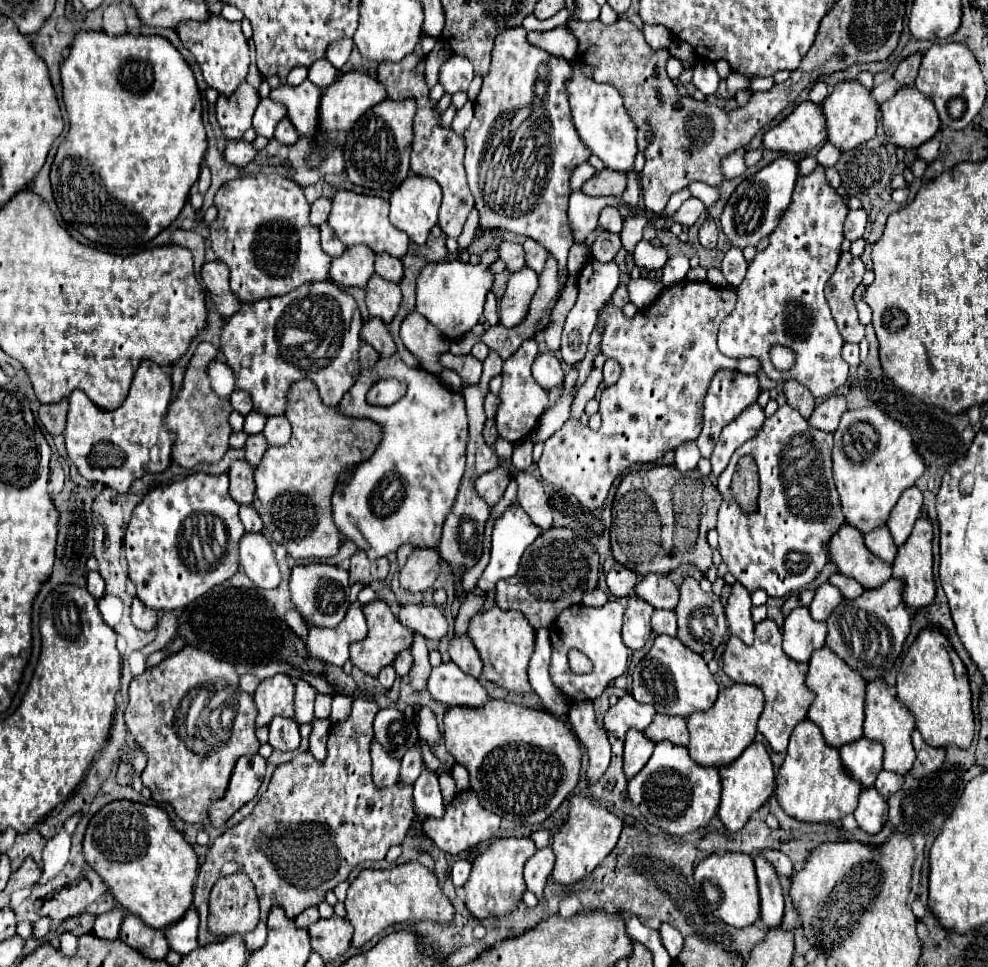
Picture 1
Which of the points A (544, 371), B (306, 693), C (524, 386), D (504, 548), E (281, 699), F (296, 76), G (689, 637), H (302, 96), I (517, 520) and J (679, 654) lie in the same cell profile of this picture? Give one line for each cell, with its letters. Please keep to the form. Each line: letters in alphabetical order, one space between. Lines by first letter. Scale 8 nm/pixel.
A
B
C
D I
E
F
G
H
J

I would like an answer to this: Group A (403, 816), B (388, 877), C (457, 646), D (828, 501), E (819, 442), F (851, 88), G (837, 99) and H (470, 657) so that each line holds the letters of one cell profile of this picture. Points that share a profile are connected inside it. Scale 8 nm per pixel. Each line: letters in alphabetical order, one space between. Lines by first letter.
A
B
C H
D E
F G

